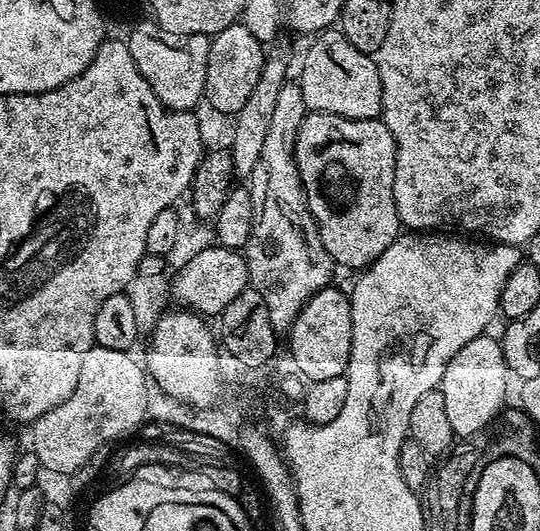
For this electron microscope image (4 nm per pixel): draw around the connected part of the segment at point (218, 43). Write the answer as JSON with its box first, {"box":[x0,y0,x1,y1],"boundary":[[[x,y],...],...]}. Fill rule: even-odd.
{"box":[203,24,265,116],"boundary":[[[236,24],[225,28],[220,34],[211,38],[209,48],[209,64],[205,72],[205,88],[203,96],[206,105],[211,105],[219,114],[234,116],[239,109],[245,105],[245,100],[253,92],[253,87],[257,85],[257,80],[261,77],[261,68],[265,61],[264,43],[249,32],[242,24]]]}

